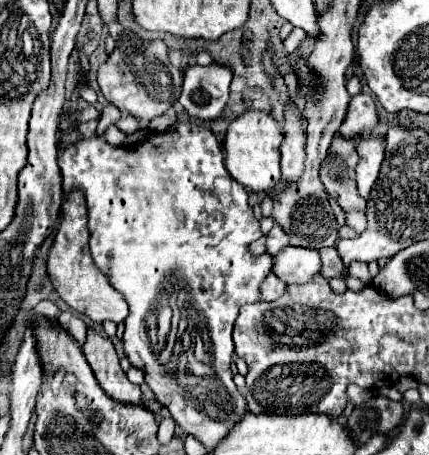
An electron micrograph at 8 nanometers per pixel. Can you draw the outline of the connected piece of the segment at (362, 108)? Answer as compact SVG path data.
M359 93L351 97L349 111L345 115L345 123L341 125L341 135L345 139L357 139L361 131L371 131L379 123L379 113L373 97L369 93Z

